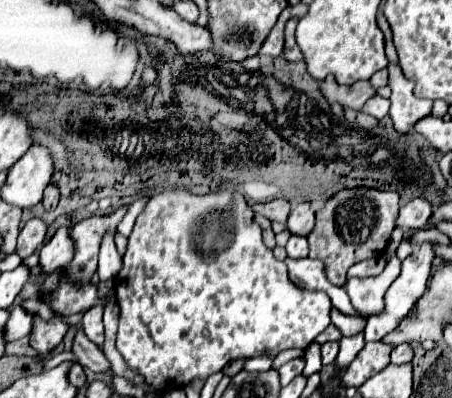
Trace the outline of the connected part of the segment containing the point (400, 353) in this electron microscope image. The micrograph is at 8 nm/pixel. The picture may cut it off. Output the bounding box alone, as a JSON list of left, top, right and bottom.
[391,343,413,365]

